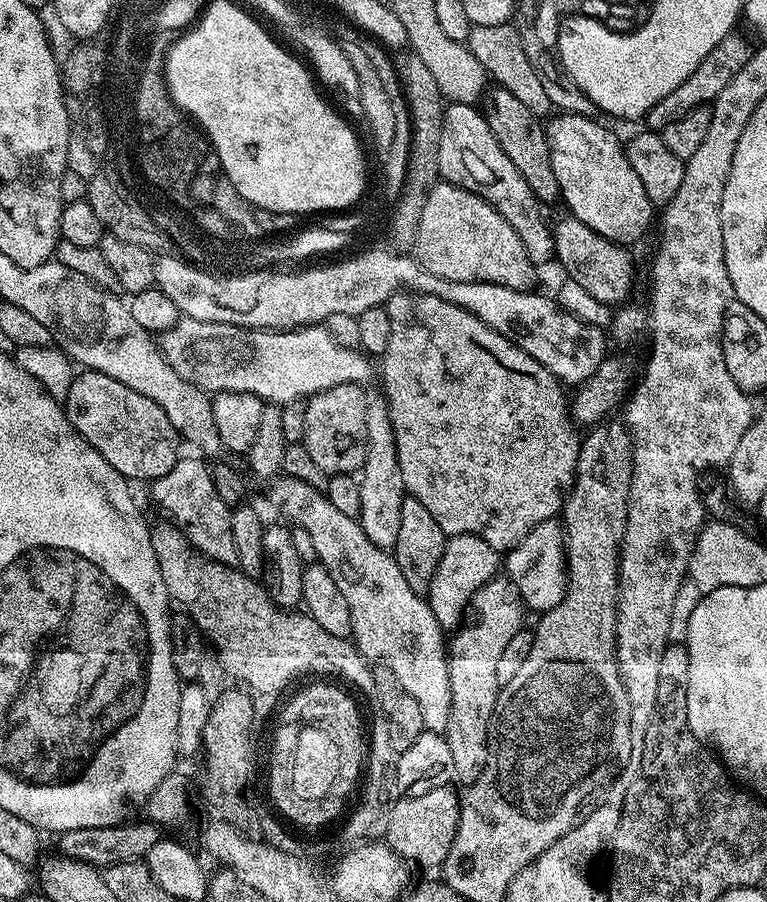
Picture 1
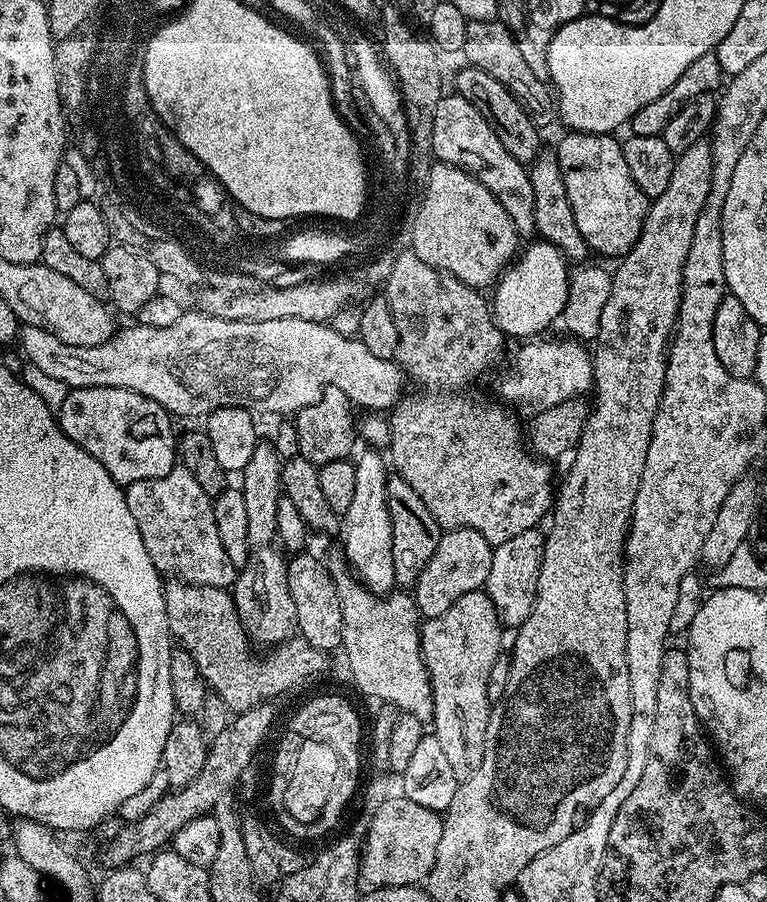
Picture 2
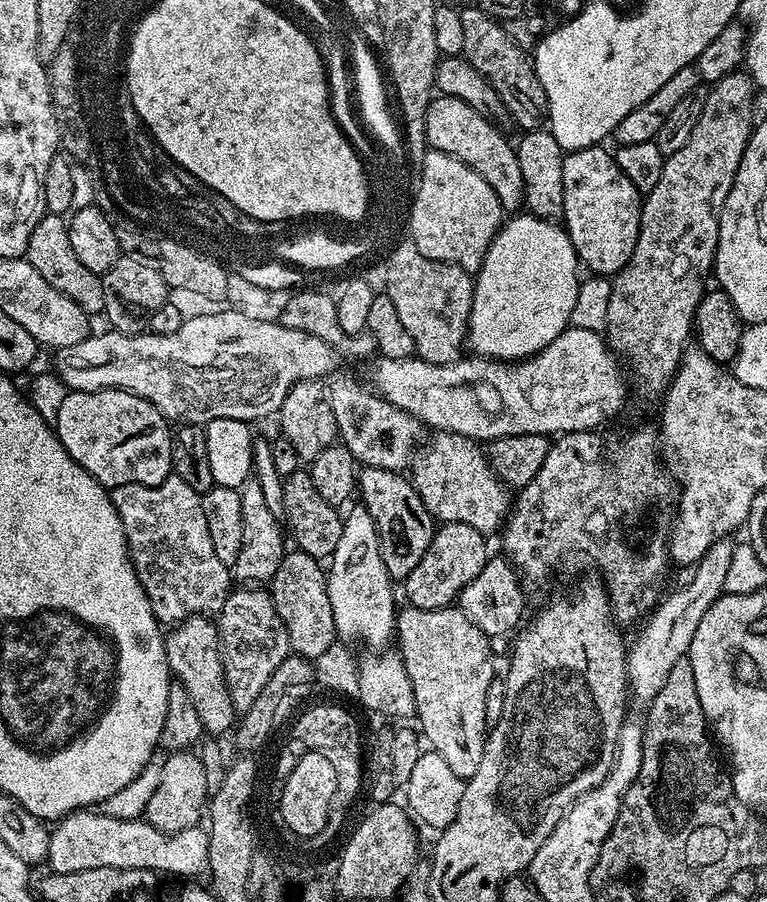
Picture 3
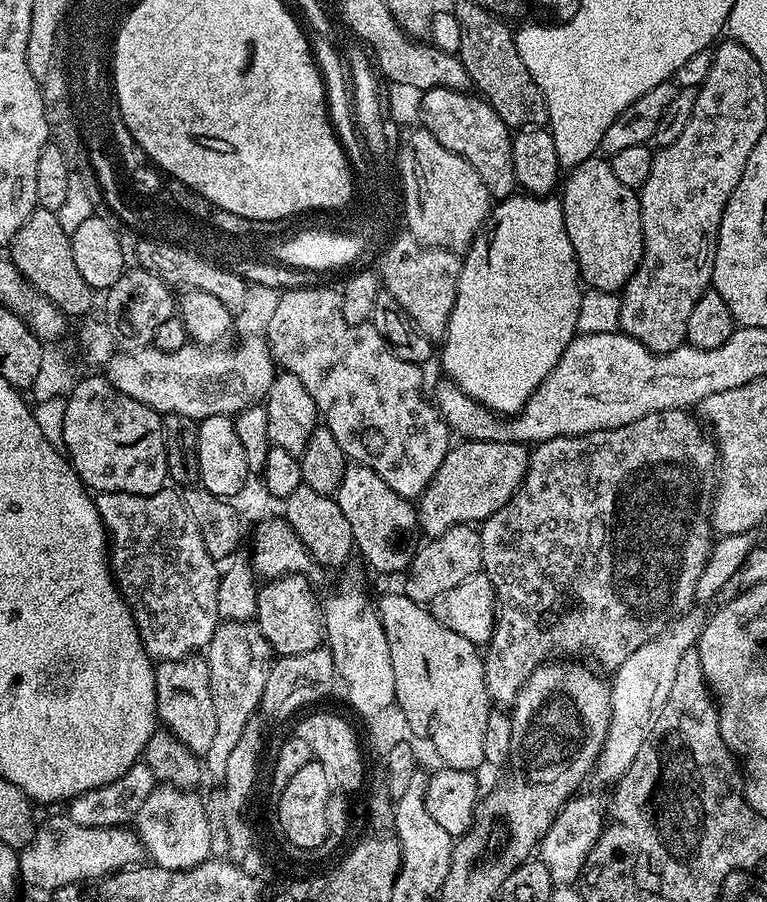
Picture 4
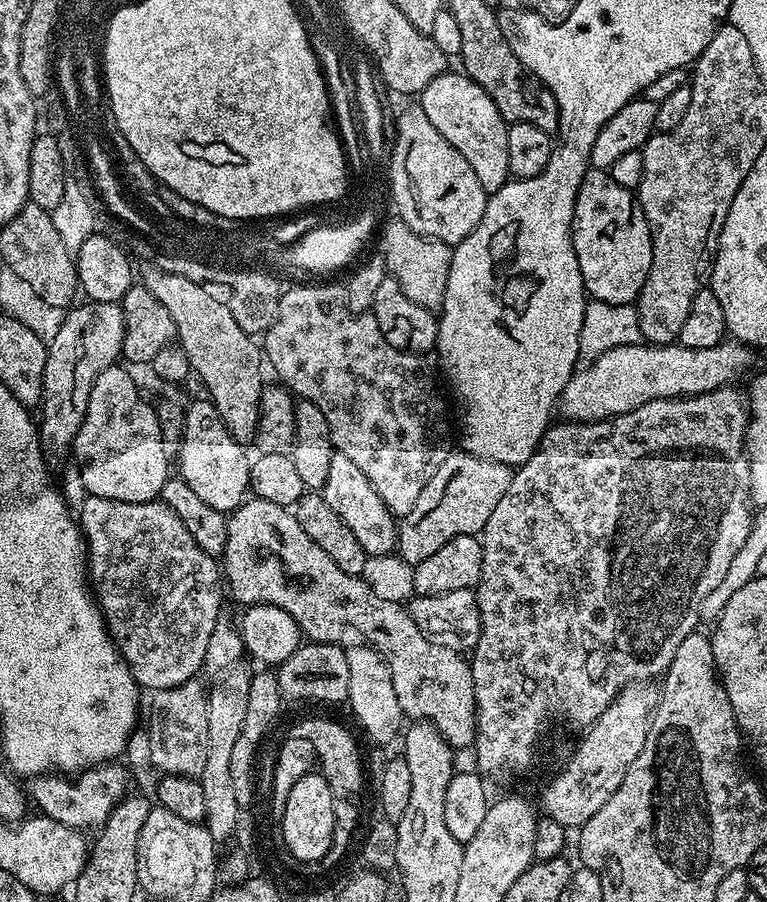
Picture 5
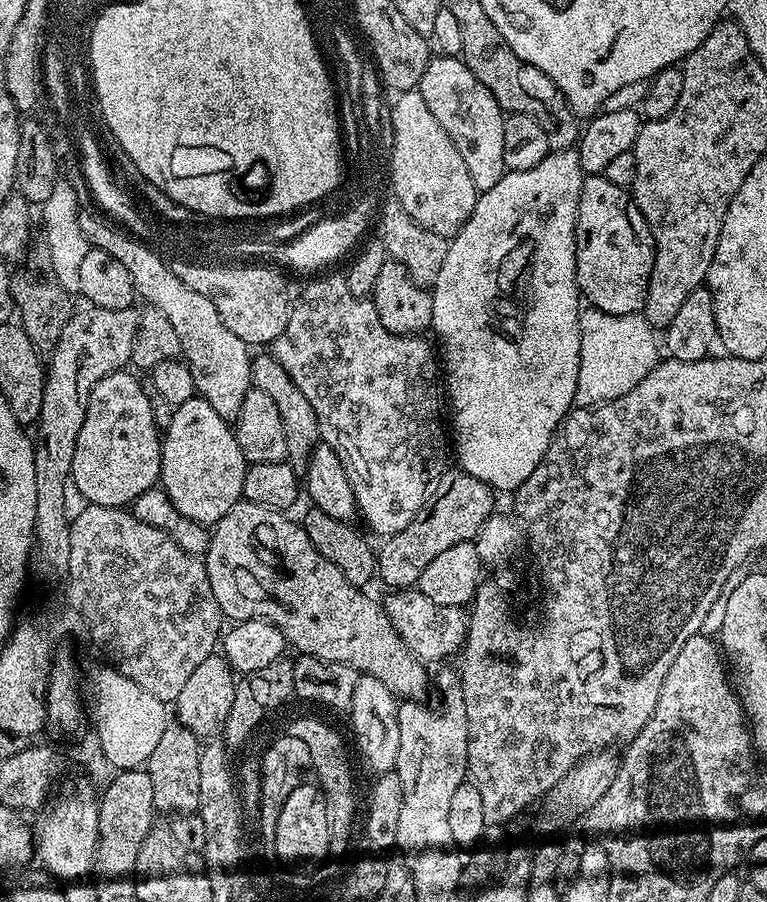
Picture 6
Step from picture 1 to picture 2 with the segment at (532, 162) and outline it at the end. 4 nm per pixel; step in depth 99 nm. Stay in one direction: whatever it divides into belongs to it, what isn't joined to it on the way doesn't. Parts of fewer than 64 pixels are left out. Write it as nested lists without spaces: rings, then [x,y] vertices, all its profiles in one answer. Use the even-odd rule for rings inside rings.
[[[471,66],[463,67],[456,72],[455,95],[466,98],[466,102],[470,102],[470,106],[474,106],[474,110],[478,110],[482,118],[486,118],[486,123],[490,125],[490,130],[494,130],[498,142],[506,146],[506,154],[514,154],[514,158],[518,158],[518,162],[522,165],[531,165],[536,153],[542,148],[541,129],[536,127],[527,110],[517,102],[516,96],[510,94],[510,90],[502,86],[502,82],[498,82],[498,78],[486,74],[486,70],[478,70]]]

